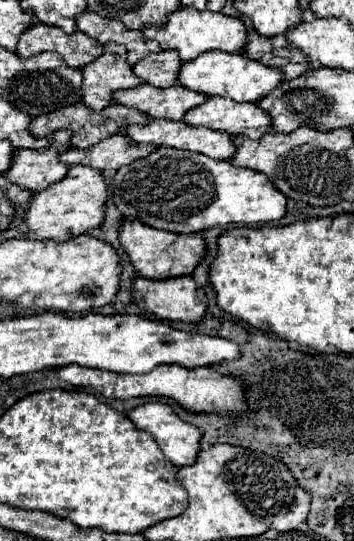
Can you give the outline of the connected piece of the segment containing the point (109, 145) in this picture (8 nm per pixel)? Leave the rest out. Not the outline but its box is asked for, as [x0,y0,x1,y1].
[60,134,156,170]

